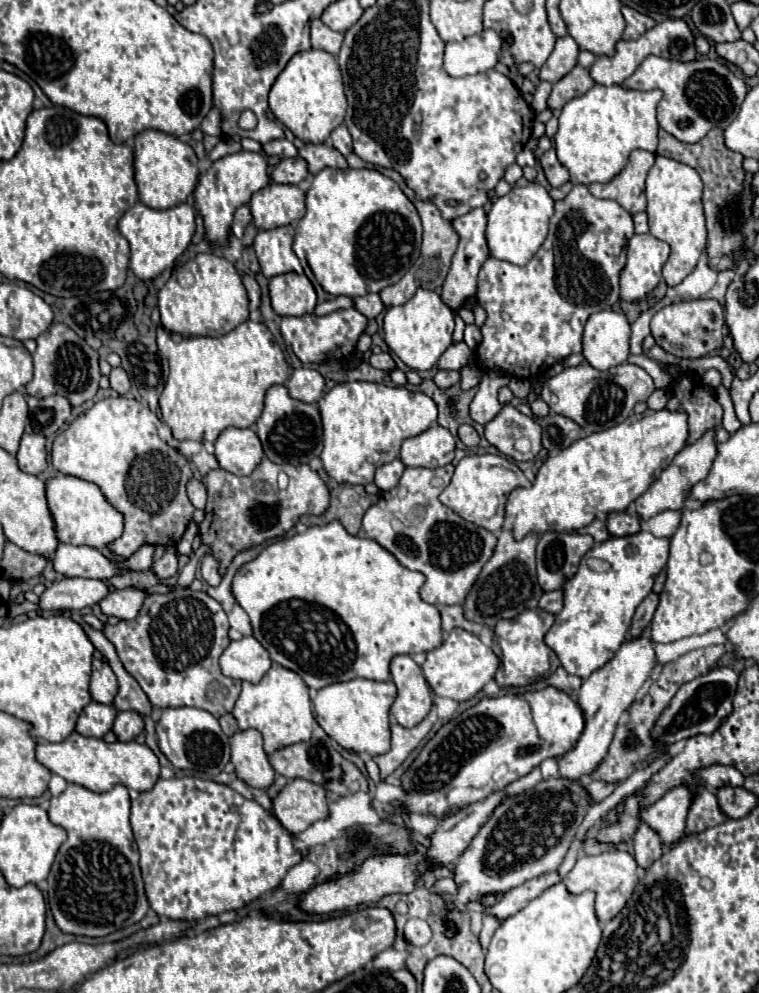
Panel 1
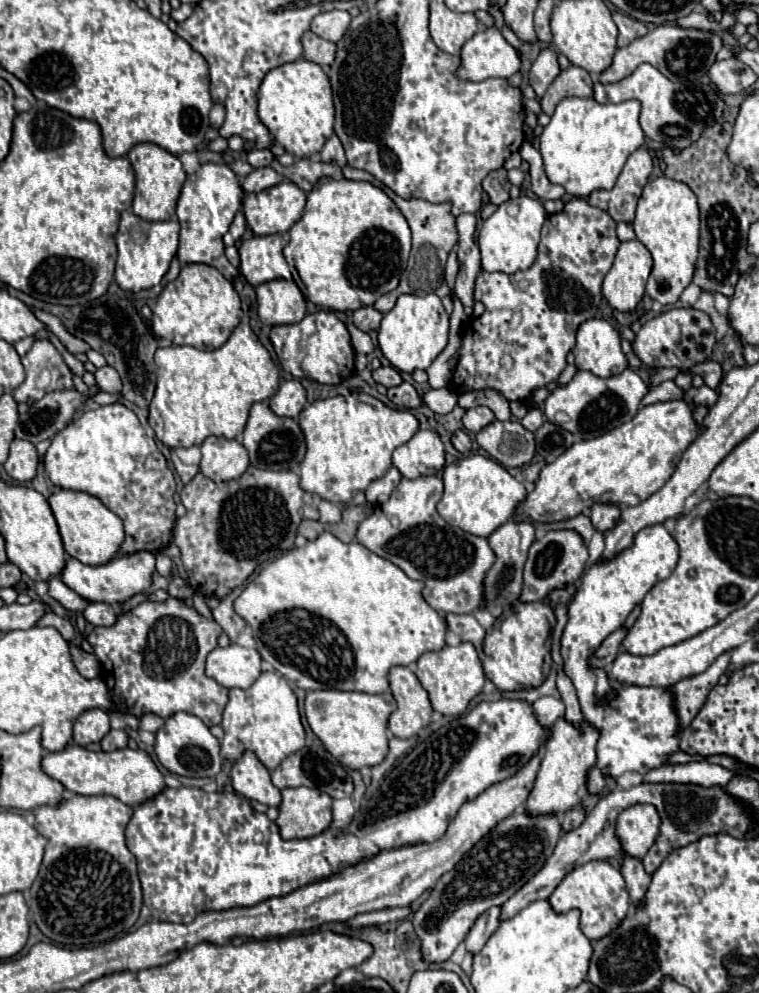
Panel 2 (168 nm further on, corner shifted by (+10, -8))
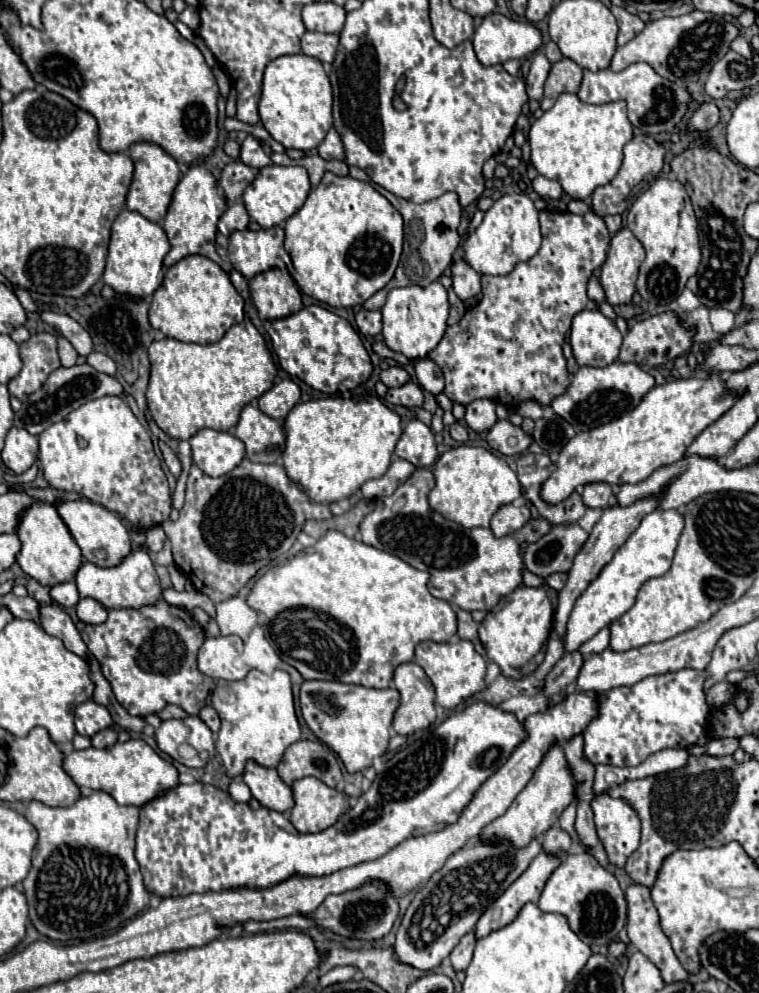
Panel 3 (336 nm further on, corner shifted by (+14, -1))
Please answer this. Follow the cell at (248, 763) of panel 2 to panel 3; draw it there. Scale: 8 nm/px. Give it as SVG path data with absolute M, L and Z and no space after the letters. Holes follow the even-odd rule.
M248 762L244 770L244 782L248 784L252 796L270 810L288 812L294 808L292 788L282 782L274 768L258 766L256 762Z

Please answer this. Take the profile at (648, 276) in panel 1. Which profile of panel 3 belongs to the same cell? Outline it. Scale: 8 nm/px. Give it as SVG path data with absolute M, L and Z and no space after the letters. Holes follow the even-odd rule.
M618 230L608 248L606 262L600 270L600 284L604 288L606 300L616 304L628 304L636 292L638 268L644 262L644 248L638 238L628 230Z

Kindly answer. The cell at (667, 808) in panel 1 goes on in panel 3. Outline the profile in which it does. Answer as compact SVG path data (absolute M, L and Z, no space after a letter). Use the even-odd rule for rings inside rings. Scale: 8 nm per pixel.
M596 794L590 802L594 824L600 840L604 842L608 860L622 868L628 856L640 844L640 818L634 808L608 794Z

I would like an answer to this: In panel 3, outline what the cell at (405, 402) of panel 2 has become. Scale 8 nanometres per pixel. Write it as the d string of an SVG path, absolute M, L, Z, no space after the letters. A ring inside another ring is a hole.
M408 382L406 386L400 388L390 388L386 394L386 402L390 404L400 404L406 408L416 408L424 404L424 396L422 396L422 388L414 382Z

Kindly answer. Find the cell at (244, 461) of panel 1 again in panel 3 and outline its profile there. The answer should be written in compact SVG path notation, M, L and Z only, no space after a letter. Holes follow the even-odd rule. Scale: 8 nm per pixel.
M204 428L190 438L192 460L208 476L218 478L234 470L244 458L244 446L236 436Z

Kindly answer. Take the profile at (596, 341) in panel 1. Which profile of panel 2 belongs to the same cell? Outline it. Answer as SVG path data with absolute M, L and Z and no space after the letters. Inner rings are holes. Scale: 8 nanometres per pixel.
M588 319L578 327L576 347L572 349L576 367L598 377L612 377L628 367L620 349L620 333L606 319Z

